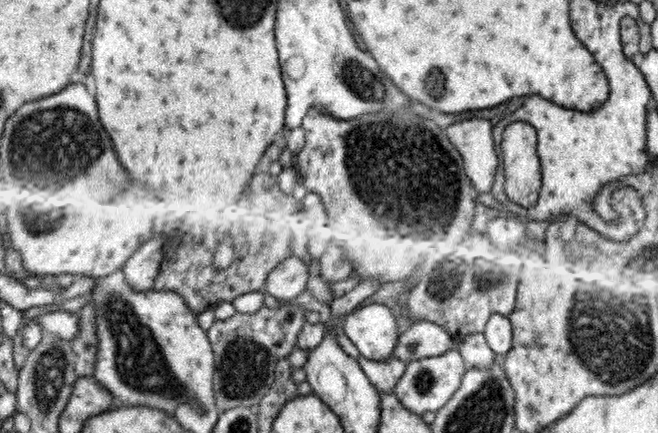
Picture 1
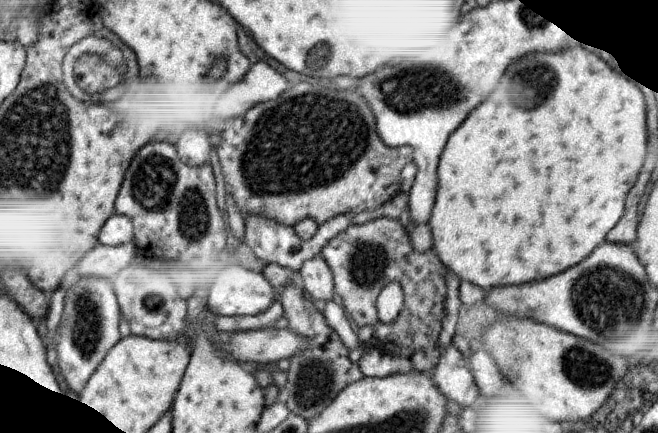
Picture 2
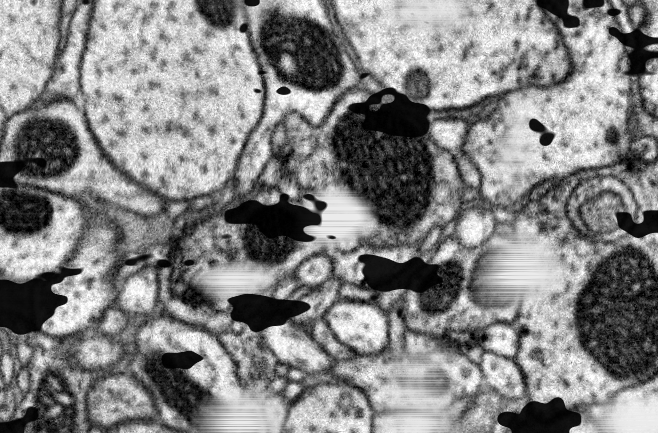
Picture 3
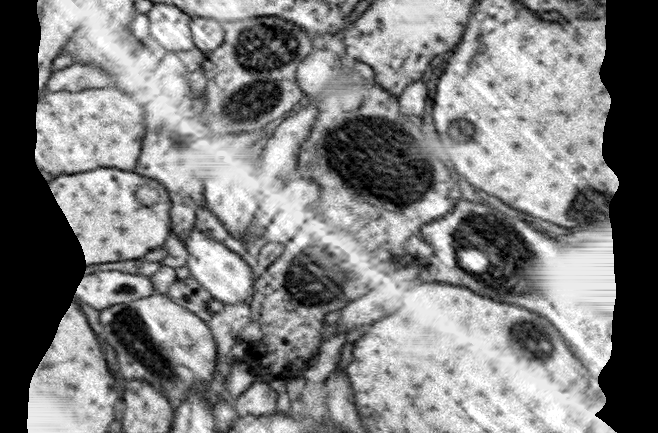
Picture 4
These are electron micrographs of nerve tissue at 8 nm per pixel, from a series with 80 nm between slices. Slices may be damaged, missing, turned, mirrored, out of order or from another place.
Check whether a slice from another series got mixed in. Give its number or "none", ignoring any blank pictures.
none

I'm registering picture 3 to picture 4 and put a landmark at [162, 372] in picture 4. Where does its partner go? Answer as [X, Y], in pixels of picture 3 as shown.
[171, 383]

